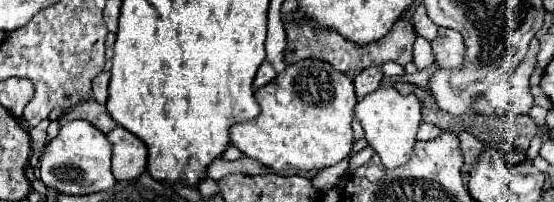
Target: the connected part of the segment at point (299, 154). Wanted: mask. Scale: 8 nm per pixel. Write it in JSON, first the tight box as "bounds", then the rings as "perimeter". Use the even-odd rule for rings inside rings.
{"bounds":[229,59,357,171],"perimeter":[[[305,59],[297,65],[287,65],[283,73],[269,85],[255,91],[261,113],[245,123],[235,123],[229,129],[231,145],[243,155],[257,159],[273,171],[291,169],[325,169],[339,163],[353,147],[353,107],[357,103],[353,81],[349,75],[335,71],[319,59]],[[277,91],[287,91],[287,103],[277,99]]]}

